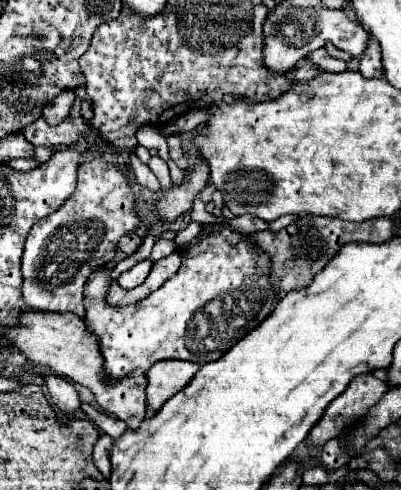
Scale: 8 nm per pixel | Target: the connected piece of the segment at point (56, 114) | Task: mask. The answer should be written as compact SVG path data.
M74 92L56 96L52 102L48 102L48 106L44 106L44 110L42 110L42 118L44 118L50 126L60 124L62 120L68 118L68 112L70 112L70 108L72 108L74 98L76 98Z

